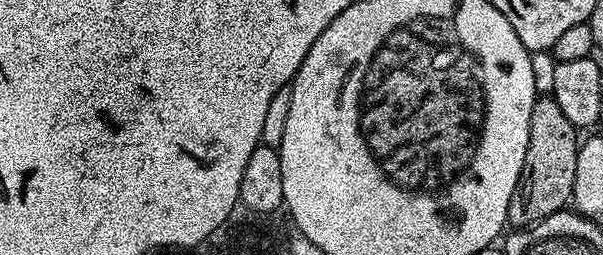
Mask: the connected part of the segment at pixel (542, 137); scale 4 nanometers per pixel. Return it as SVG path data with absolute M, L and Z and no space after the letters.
M550 96L536 97L533 116L529 120L529 148L525 152L523 174L519 187L507 213L508 223L515 228L534 226L535 223L553 216L558 210L568 209L573 192L573 180L577 176L577 156L581 134L576 126L569 124L565 112L561 112L557 100Z

